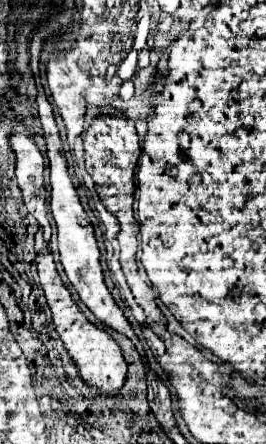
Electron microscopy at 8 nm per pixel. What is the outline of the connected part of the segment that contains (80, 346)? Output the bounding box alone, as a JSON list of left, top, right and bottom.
[36,229,126,397]

